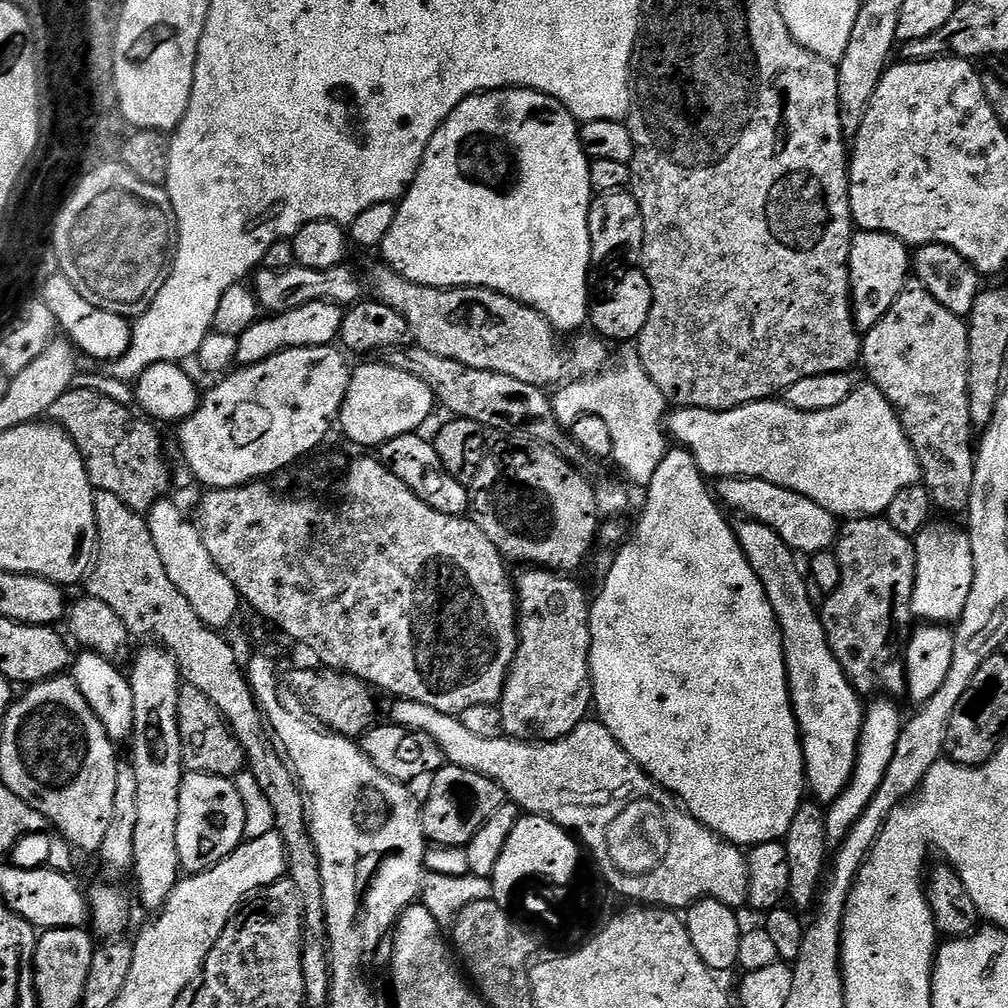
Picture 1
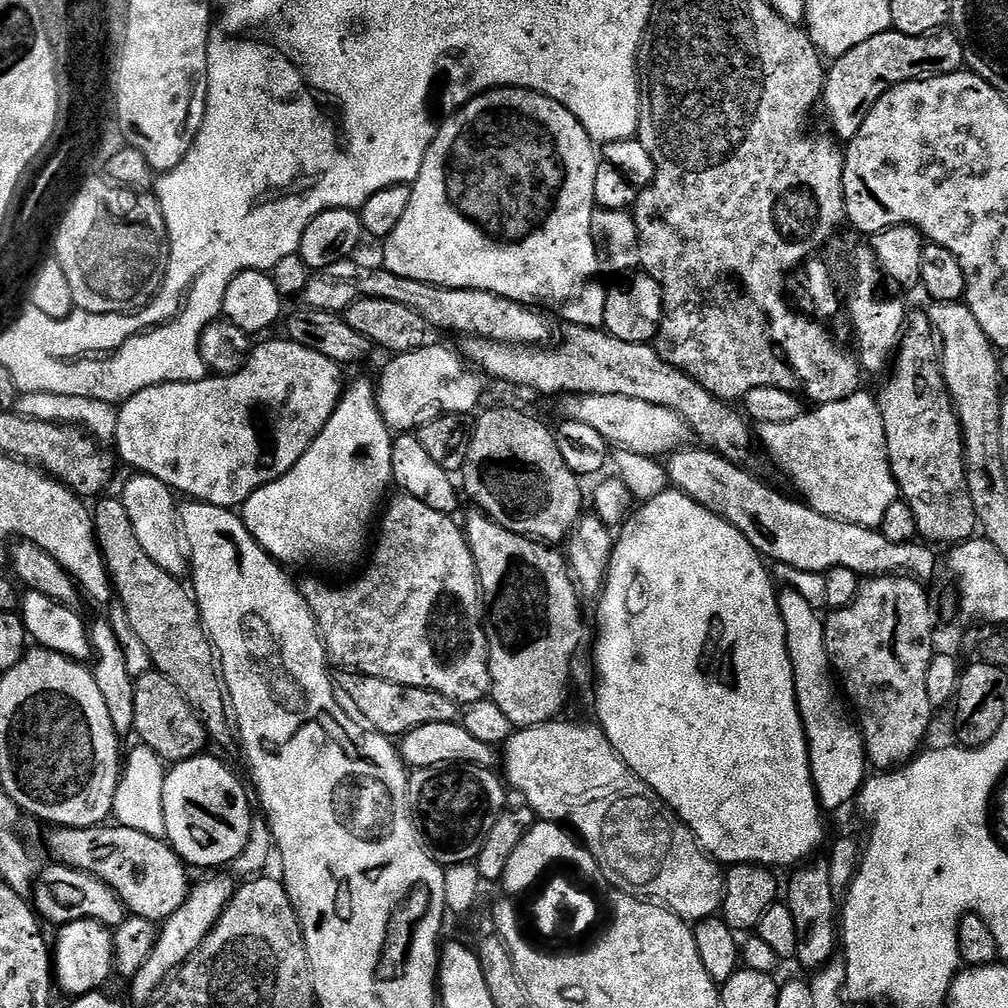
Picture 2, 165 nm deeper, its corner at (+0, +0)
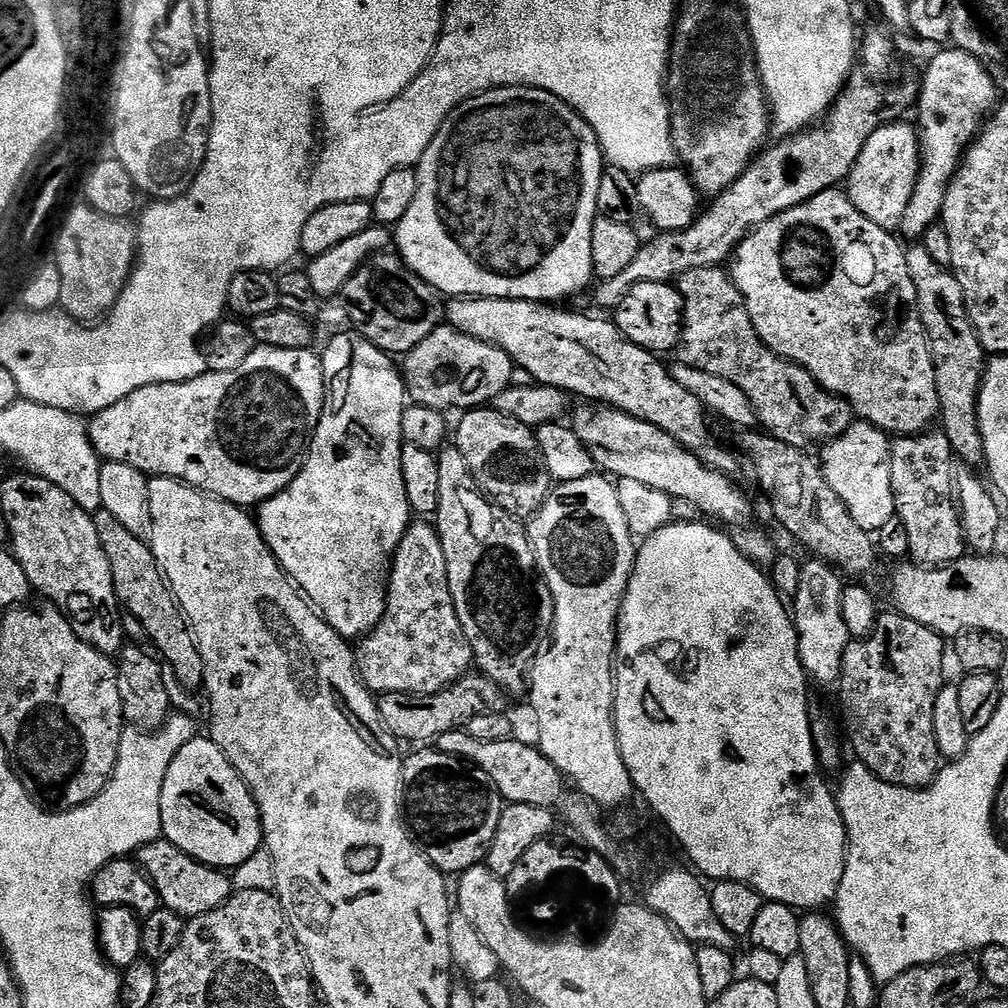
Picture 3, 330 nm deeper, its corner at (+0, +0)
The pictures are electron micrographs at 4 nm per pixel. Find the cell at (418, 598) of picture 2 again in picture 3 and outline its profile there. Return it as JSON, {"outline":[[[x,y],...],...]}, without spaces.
{"outline":[[[409,523],[392,560],[392,576],[388,580],[388,605],[384,616],[378,626],[363,637],[359,644],[355,649],[356,670],[364,685],[374,694],[405,692],[411,696],[429,696],[448,688],[454,681],[461,680],[473,667],[472,647],[462,630],[462,622],[458,622],[458,614],[450,594],[446,554],[442,552],[440,536],[431,523]]]}

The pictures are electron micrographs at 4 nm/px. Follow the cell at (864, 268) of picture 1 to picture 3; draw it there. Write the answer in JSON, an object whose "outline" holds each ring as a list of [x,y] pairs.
{"outline":[[[955,46],[945,47],[944,52],[929,61],[923,70],[924,80],[919,81],[918,101],[920,174],[898,229],[905,241],[912,240],[908,242],[923,241],[926,232],[941,219],[948,197],[948,185],[960,169],[960,161],[998,107],[996,83],[992,81],[982,62],[978,62],[978,58],[974,58],[966,50]]]}

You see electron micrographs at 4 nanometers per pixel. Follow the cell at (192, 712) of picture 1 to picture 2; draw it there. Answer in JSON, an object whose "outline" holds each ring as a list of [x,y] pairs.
{"outline":[[[148,670],[145,676],[137,675],[135,681],[134,732],[140,735],[139,743],[157,752],[169,765],[201,755],[207,749],[204,747],[209,747],[210,737],[196,711],[181,694],[180,687],[155,670]]]}

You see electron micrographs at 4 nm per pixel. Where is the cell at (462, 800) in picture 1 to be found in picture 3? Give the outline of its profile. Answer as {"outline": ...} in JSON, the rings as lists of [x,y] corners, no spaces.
{"outline":[[[424,746],[413,756],[404,756],[404,815],[406,823],[416,841],[430,863],[445,874],[459,874],[479,868],[487,861],[490,842],[498,831],[498,818],[502,818],[505,799],[494,786],[490,774],[474,764],[451,756],[445,752],[437,752],[435,747]]]}

